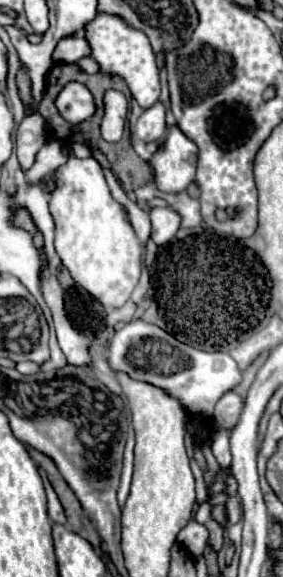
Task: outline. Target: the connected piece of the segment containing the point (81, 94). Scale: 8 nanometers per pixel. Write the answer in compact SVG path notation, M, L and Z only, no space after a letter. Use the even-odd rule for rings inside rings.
M70 82L56 98L56 108L62 112L66 120L78 124L88 120L94 114L94 98L84 84Z

